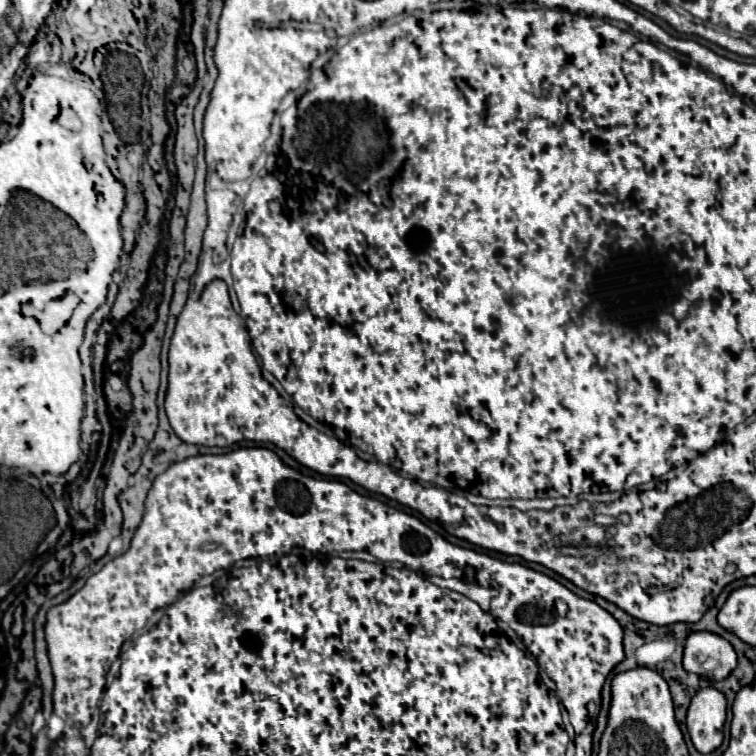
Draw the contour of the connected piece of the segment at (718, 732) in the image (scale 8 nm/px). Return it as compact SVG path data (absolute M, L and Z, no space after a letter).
M701 688L689 706L687 728L693 746L701 754L709 754L723 744L725 696L715 688Z

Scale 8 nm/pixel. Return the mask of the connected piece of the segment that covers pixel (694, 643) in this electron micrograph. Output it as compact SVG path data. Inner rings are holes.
M693 632L687 636L683 666L687 672L693 672L705 680L725 680L729 672L737 666L737 654L733 646L711 632ZM713 660L713 668L705 668L703 664Z

